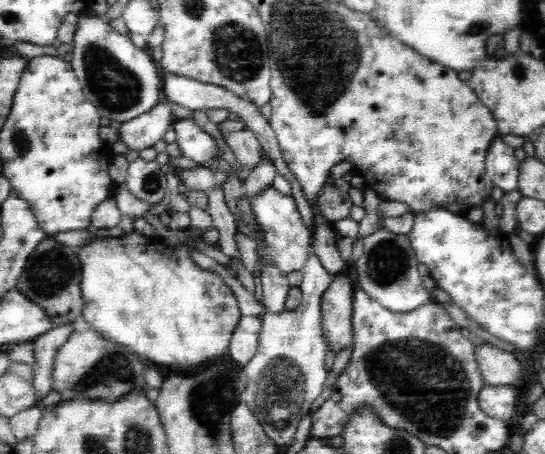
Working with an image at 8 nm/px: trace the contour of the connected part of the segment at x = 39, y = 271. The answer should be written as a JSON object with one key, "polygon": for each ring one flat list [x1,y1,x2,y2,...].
{"polygon":[[57,238,41,240,29,255,21,276,17,279,17,291,22,291,51,316,54,326,73,323,84,308,80,282,82,280,81,259,74,247,58,242]]}

